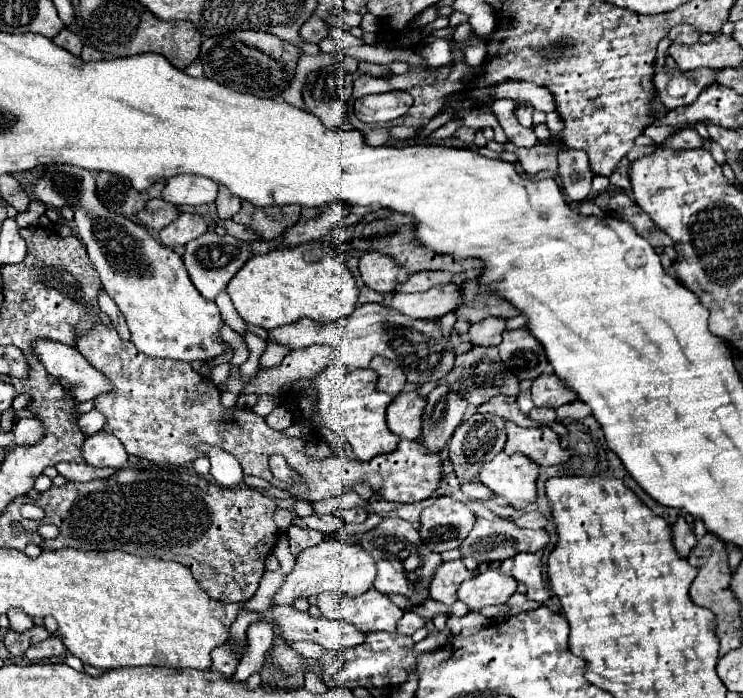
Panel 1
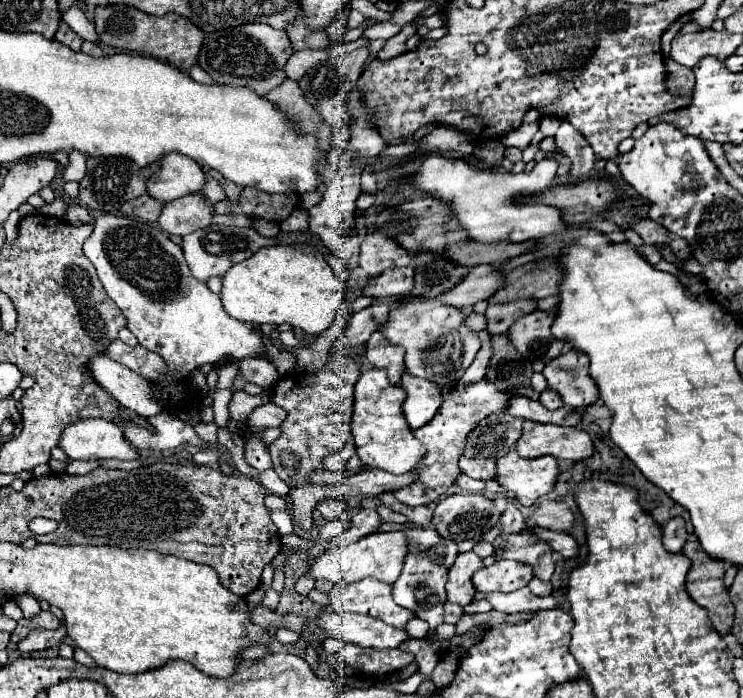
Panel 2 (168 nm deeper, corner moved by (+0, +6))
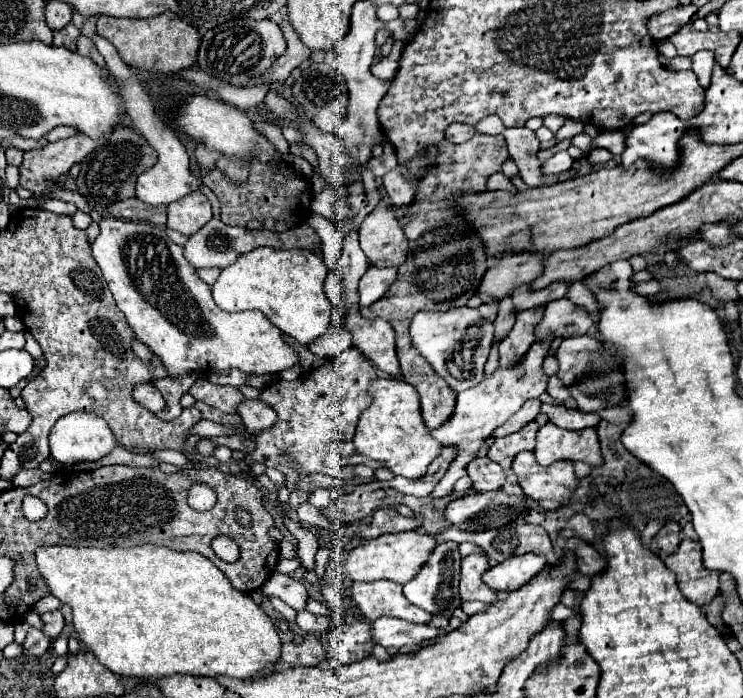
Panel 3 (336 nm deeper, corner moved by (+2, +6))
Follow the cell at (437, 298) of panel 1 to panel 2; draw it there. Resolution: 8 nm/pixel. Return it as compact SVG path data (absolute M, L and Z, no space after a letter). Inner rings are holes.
M474 266L456 286L452 286L450 290L444 290L438 298L448 306L464 308L464 306L472 306L480 300L488 300L488 296L492 296L500 286L502 286L502 274L496 272L496 266Z

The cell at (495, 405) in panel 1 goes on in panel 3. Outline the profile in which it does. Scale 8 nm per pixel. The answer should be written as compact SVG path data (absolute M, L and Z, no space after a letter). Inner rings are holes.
M544 404L542 412L550 418L550 422L554 422L560 428L570 428L570 430L582 430L582 428L590 428L590 426L598 426L600 424L600 416L598 414L584 414L580 410L568 410L564 406L556 406L556 404Z

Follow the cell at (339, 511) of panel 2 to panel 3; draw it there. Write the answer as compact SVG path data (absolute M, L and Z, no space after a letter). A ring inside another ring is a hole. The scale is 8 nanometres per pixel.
M318 488L310 494L308 502L316 508L324 508L324 506L330 506L338 496L340 496L338 488Z

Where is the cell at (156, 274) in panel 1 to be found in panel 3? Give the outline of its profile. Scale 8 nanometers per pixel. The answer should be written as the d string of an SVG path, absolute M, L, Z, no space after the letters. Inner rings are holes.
M104 218L100 222L100 236L92 244L92 254L108 280L110 292L118 308L124 312L130 328L138 340L156 352L168 374L178 376L184 372L216 372L236 368L246 374L278 374L300 362L298 352L290 346L282 330L276 328L262 312L226 312L216 306L210 286L198 278L196 268L184 258L184 248L174 244L166 236L166 226L152 226L146 222L122 222L116 218Z

